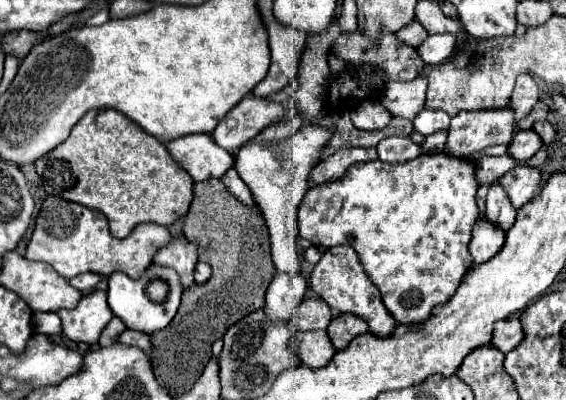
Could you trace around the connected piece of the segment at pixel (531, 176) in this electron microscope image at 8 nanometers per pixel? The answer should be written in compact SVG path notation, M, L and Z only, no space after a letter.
M518 163L512 171L508 171L500 179L500 185L502 185L502 189L506 189L510 203L516 209L520 209L522 205L526 205L536 195L540 181L542 181L542 175L538 169L528 167L524 163Z

